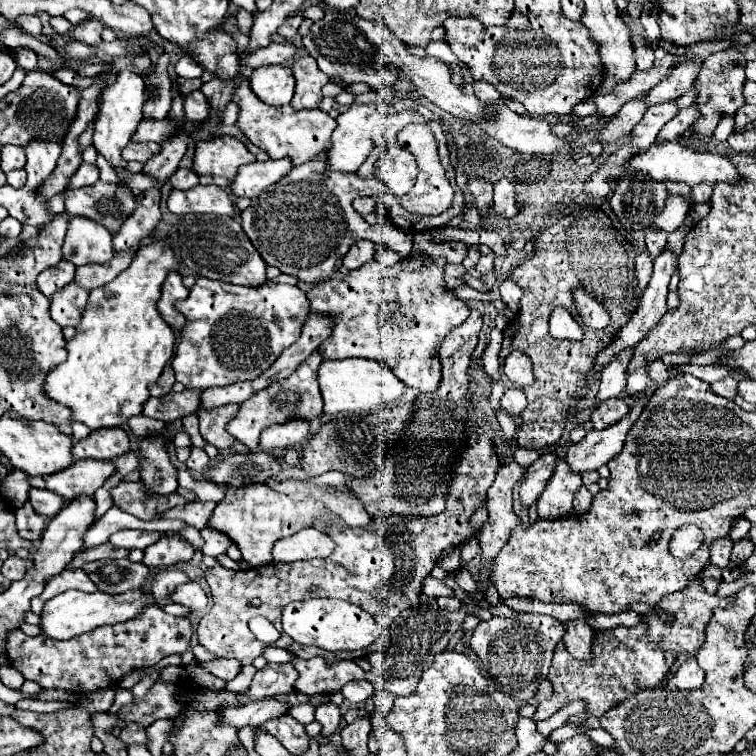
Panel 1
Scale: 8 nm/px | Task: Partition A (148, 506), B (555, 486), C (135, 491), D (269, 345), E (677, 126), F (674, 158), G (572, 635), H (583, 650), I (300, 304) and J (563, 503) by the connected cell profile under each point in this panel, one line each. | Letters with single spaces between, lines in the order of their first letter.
A C
B J
D I
E
F
G H

